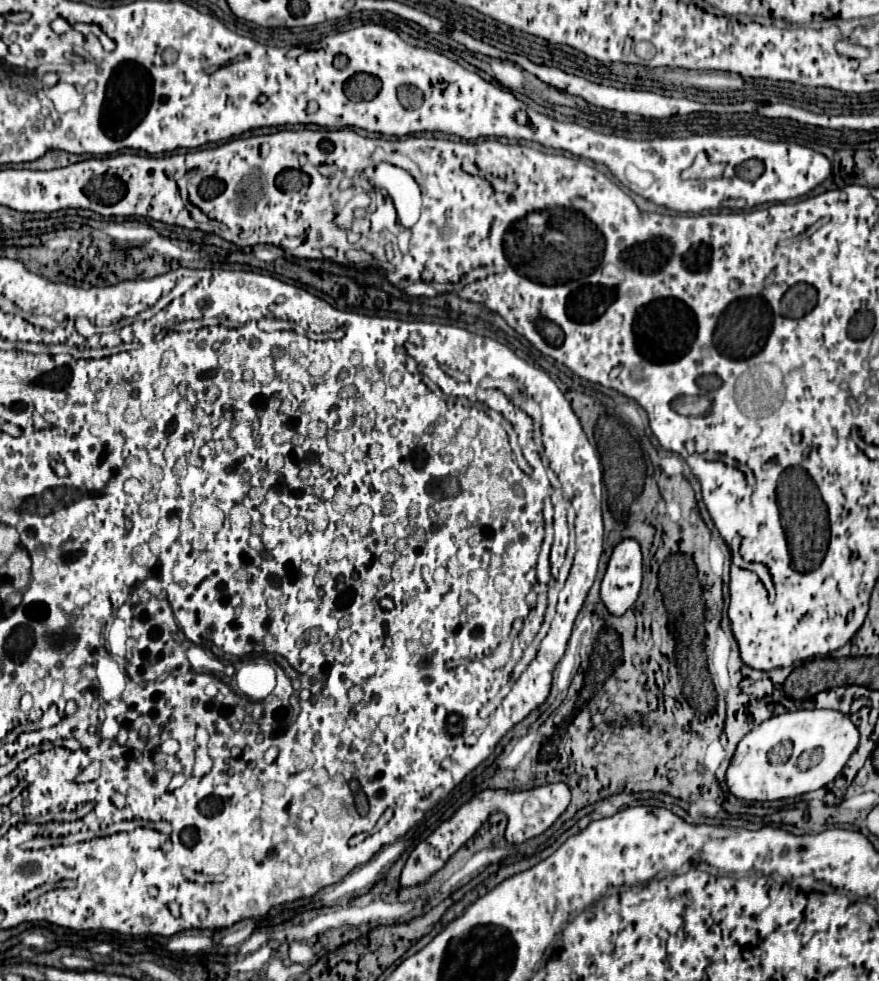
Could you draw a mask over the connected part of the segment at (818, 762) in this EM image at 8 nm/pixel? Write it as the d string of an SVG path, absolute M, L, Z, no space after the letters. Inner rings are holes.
M838 709L788 711L760 723L738 743L734 759L726 771L726 785L732 795L748 801L776 801L816 791L840 775L840 771L848 763L850 755L858 749L858 745L860 731L852 723L848 713L842 713Z

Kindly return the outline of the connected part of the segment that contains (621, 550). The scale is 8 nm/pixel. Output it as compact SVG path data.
M632 537L622 539L608 561L600 599L610 615L624 615L640 597L642 587L642 551L640 543Z

